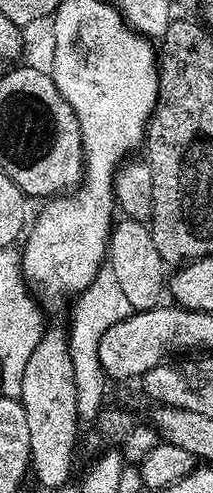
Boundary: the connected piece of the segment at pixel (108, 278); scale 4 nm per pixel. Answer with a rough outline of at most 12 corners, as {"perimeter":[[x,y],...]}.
{"perimeter":[[103,266],[68,323],[79,421],[97,421],[108,377],[100,340],[132,313]]}

